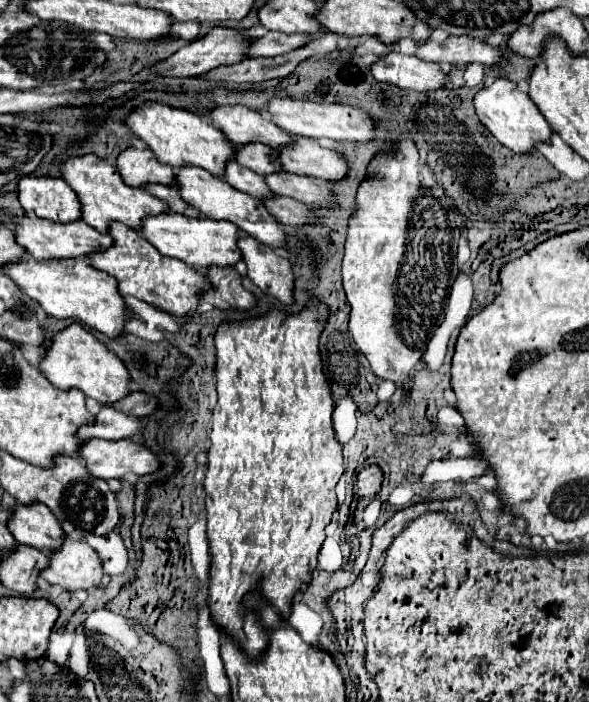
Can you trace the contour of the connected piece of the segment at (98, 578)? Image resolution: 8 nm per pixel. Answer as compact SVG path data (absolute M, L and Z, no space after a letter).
M67 537L63 547L57 553L51 553L51 563L41 577L65 591L89 591L101 587L105 581L97 553L85 541L73 537Z

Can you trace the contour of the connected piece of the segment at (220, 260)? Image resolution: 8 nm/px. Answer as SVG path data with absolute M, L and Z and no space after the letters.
M163 213L155 217L145 217L141 227L145 239L159 249L165 257L175 257L187 263L197 271L205 271L209 267L235 267L241 261L241 251L237 241L241 237L241 229L229 221L215 221L215 219L191 219L177 213Z

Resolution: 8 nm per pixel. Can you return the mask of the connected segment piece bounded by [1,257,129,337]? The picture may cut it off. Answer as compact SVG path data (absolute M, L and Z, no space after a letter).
M27 257L15 265L5 265L1 269L33 299L39 301L43 311L57 319L75 319L91 329L105 333L107 337L121 337L125 333L125 321L129 317L127 303L117 289L117 281L91 267L85 259L65 259L65 261L35 261Z

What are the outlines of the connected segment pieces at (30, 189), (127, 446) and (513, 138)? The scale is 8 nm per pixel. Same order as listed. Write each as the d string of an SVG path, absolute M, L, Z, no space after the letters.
M23 177L19 181L19 201L29 215L49 221L71 223L81 219L77 195L63 179Z
M89 439L81 447L81 459L89 473L101 479L123 479L125 475L151 475L161 467L161 461L145 447L131 439L105 441Z
M505 77L495 79L493 85L481 89L475 95L475 111L479 119L485 123L485 127L493 133L493 137L513 153L529 155L539 143L547 143L553 135L553 129L547 125L545 117L531 101L531 97Z

